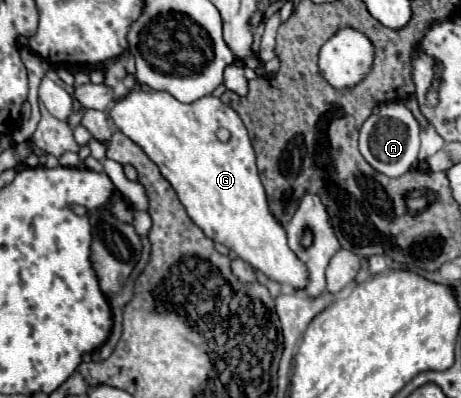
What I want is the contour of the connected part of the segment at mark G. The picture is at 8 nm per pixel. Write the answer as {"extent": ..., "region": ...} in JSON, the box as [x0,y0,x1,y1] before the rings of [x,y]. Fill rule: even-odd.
{"extent":[108,90,308,290],"region":[[[134,90],[124,100],[114,102],[112,108],[108,110],[108,116],[112,118],[114,126],[122,130],[128,138],[132,138],[148,154],[148,158],[160,168],[162,176],[176,190],[192,222],[208,238],[228,246],[232,252],[236,252],[244,262],[248,262],[254,270],[262,272],[266,278],[282,286],[290,286],[292,290],[304,290],[304,286],[308,284],[308,268],[288,248],[286,228],[280,226],[280,222],[276,222],[276,218],[272,218],[272,212],[268,210],[268,198],[256,170],[254,150],[246,126],[230,106],[222,104],[220,98],[216,96],[204,96],[196,102],[182,104],[168,92]],[[218,130],[220,136],[226,138],[226,142],[218,140],[216,136]]]}

